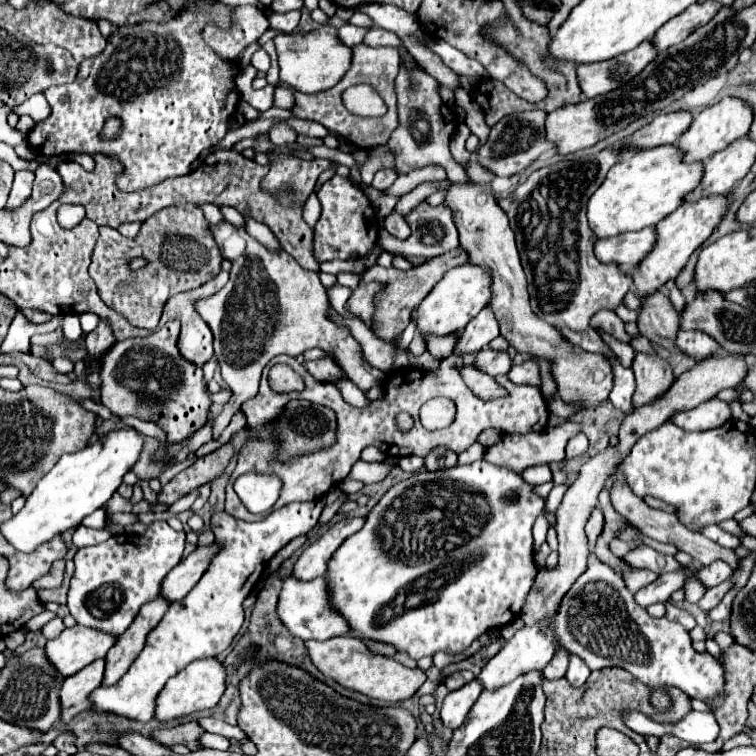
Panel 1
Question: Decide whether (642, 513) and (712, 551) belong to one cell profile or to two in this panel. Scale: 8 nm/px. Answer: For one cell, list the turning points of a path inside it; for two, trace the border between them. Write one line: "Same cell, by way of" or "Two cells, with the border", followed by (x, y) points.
Same cell, by way of (676, 537)

